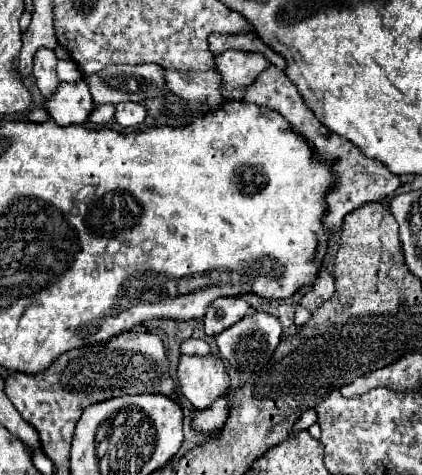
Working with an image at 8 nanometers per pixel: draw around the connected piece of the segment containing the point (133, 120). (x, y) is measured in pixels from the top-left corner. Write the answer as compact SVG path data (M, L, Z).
M122 102L122 104L116 106L116 122L120 126L136 126L136 124L142 124L146 116L148 116L148 110L142 104Z

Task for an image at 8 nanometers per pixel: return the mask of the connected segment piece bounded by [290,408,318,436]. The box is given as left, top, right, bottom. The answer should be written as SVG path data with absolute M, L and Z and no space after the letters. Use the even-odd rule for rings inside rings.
M304 410L304 414L300 416L300 420L294 424L294 430L292 430L292 434L290 436L294 436L294 434L298 434L300 430L308 430L312 424L316 424L318 422L318 414L316 414L316 410Z

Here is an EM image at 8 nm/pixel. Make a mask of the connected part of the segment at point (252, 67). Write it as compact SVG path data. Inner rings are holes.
M226 50L222 56L216 58L216 70L220 70L224 78L222 94L232 98L242 98L244 88L250 86L260 72L264 72L270 62L264 54L258 52L242 52L242 50Z

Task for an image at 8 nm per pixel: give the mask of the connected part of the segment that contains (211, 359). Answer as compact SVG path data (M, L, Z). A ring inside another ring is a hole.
M182 356L178 380L184 396L198 410L208 408L230 388L230 378L218 356Z

